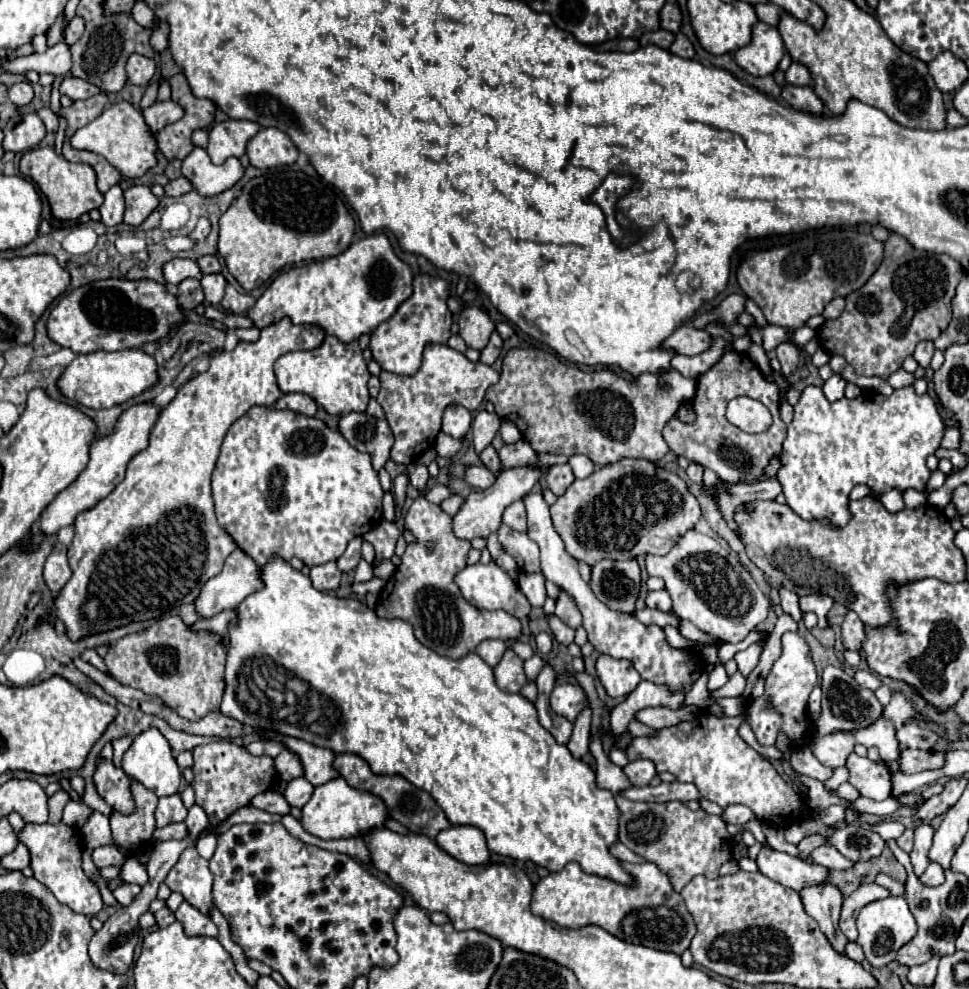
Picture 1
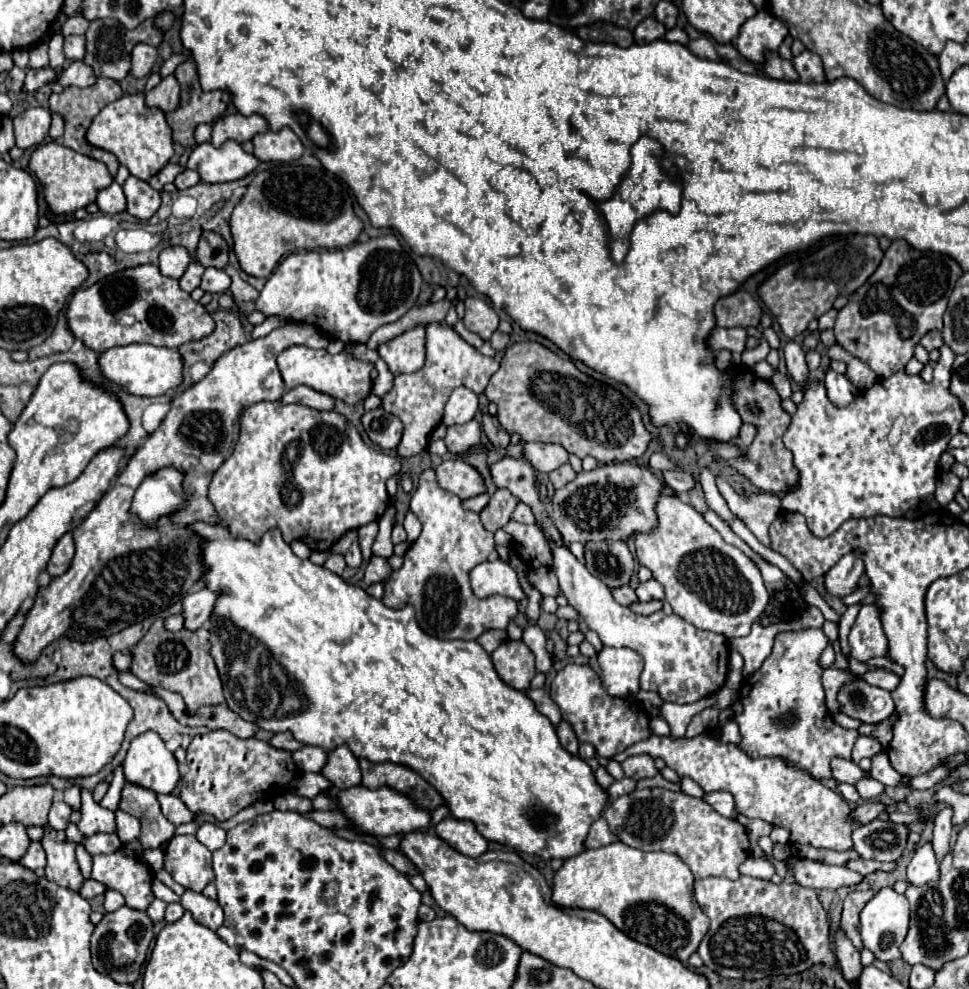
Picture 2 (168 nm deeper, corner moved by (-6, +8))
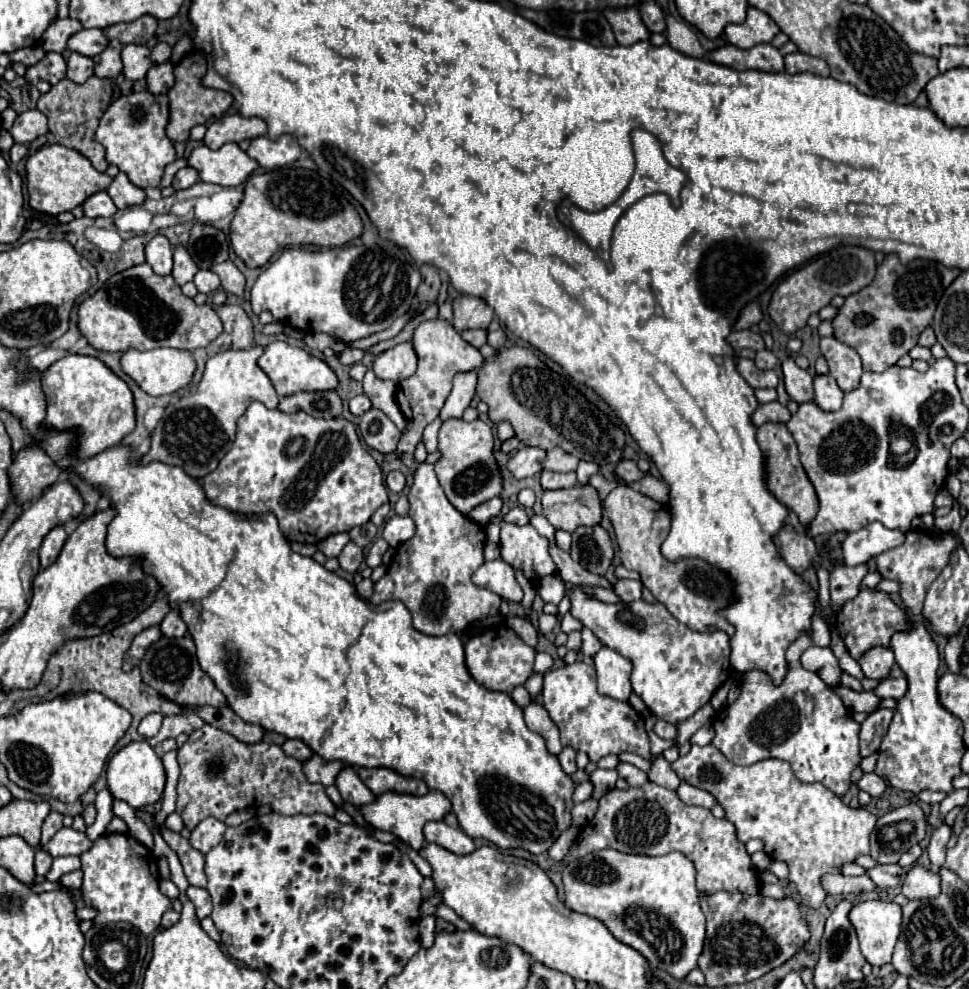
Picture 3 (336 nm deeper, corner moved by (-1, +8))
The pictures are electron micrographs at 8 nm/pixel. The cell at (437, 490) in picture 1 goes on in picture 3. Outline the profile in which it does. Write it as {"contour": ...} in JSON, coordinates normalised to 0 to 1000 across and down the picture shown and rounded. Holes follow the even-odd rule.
{"contour":[[[460,425],[452,439],[452,457],[454,465],[450,467],[450,479],[454,491],[460,497],[464,510],[479,522],[495,512],[497,508],[516,502],[518,497],[518,479],[510,463],[510,441],[502,427],[497,425]]]}

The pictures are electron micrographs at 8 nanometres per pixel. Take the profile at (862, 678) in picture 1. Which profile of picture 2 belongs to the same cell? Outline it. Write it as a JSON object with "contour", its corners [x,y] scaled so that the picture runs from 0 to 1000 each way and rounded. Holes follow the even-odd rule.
{"contour":[[[903,675],[903,677],[895,677],[891,681],[891,688],[895,688],[897,692],[903,692],[911,698],[922,698],[926,692],[928,692],[928,684],[917,679],[917,677],[911,677],[911,675]]]}

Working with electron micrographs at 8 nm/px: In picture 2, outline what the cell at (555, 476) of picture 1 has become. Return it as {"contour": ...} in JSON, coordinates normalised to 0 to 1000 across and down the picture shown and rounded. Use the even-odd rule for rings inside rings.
{"contour":[[[585,467],[585,469],[577,471],[575,475],[571,475],[571,477],[567,479],[567,483],[569,483],[569,487],[571,487],[573,493],[581,493],[583,489],[587,489],[587,487],[593,483],[593,475],[591,475],[589,469]]]}

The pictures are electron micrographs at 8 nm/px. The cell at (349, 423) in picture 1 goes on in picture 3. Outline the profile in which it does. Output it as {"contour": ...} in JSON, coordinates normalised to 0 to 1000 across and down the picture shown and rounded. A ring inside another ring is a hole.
{"contour":[[[382,413],[378,419],[374,419],[372,437],[374,437],[378,451],[382,451],[390,457],[396,457],[396,459],[407,457],[409,449],[413,445],[413,435],[390,413]]]}

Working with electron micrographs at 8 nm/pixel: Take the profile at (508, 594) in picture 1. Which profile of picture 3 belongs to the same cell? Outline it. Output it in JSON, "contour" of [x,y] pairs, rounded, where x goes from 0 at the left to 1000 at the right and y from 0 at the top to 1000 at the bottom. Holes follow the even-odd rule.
{"contour":[[[518,564],[508,566],[508,568],[499,568],[487,580],[487,588],[495,595],[502,595],[502,597],[514,601],[516,605],[530,607],[530,609],[539,607],[539,595],[533,588],[530,574],[524,568],[520,568]]]}

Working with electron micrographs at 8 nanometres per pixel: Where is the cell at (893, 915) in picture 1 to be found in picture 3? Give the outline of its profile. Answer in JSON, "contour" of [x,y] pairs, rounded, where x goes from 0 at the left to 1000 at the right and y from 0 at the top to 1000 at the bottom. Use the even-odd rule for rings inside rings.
{"contour":[[[894,910],[879,916],[875,924],[883,938],[890,967],[900,977],[912,977],[921,971],[923,954],[929,946],[931,920],[923,912]]]}

